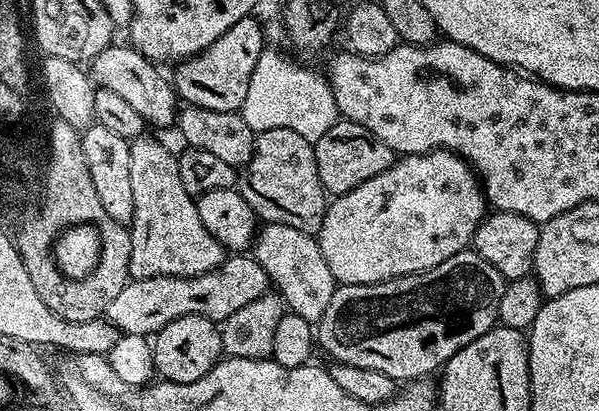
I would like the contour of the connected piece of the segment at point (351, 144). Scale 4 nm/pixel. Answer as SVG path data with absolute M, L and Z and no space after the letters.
M346 118L337 119L322 137L314 141L318 177L322 181L325 192L329 196L345 195L350 189L358 189L362 181L370 181L370 177L378 177L386 169L390 169L398 156L395 151L382 141L382 137L374 137L370 129L358 125Z

